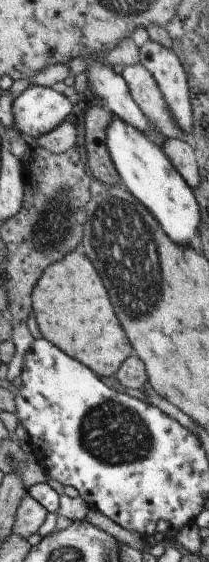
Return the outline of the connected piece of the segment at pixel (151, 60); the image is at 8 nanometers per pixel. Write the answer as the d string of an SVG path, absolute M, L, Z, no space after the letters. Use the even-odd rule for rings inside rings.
M150 39L146 40L138 49L140 57L139 63L152 74L177 126L185 134L190 135L192 127L190 96L188 95L188 86L186 86L186 73L184 69L182 69L182 66L180 66L178 58L176 58L176 55L171 49L162 47L158 42Z

